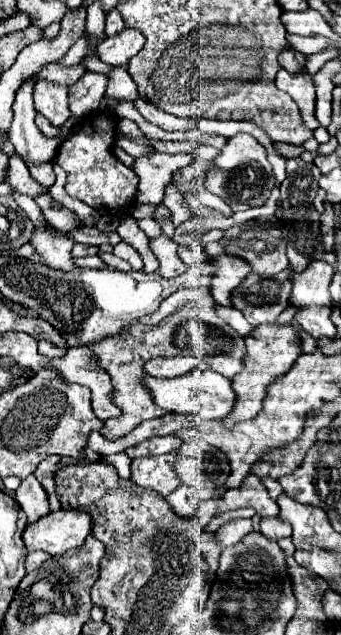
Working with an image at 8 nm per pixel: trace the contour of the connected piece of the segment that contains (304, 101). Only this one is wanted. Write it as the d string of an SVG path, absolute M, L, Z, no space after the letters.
M280 70L276 76L276 86L294 98L294 102L300 108L304 126L316 130L318 122L314 118L314 86L308 78L310 76L290 76L286 70Z

